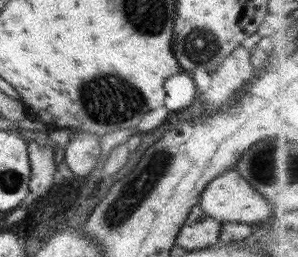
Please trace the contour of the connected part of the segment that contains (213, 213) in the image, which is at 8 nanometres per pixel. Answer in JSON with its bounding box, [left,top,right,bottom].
[199,170,273,228]

